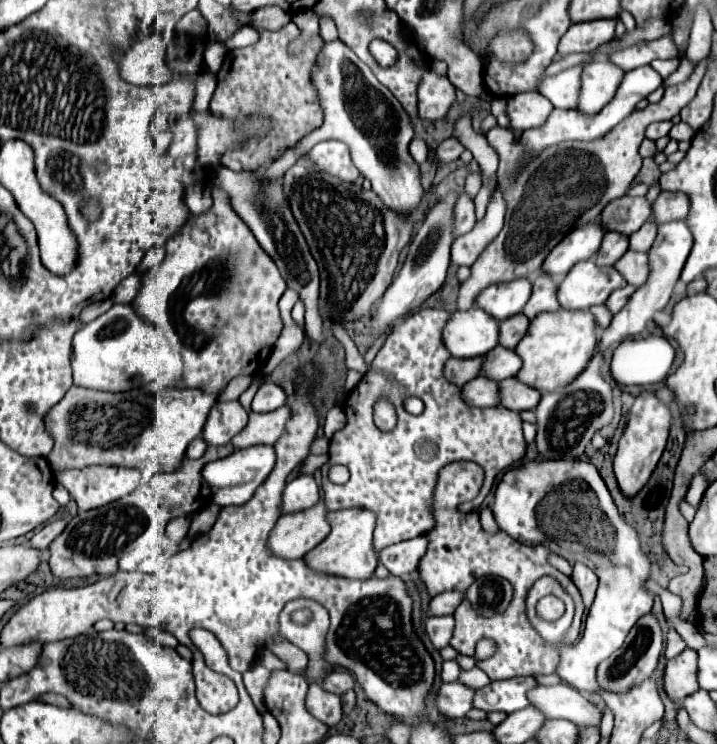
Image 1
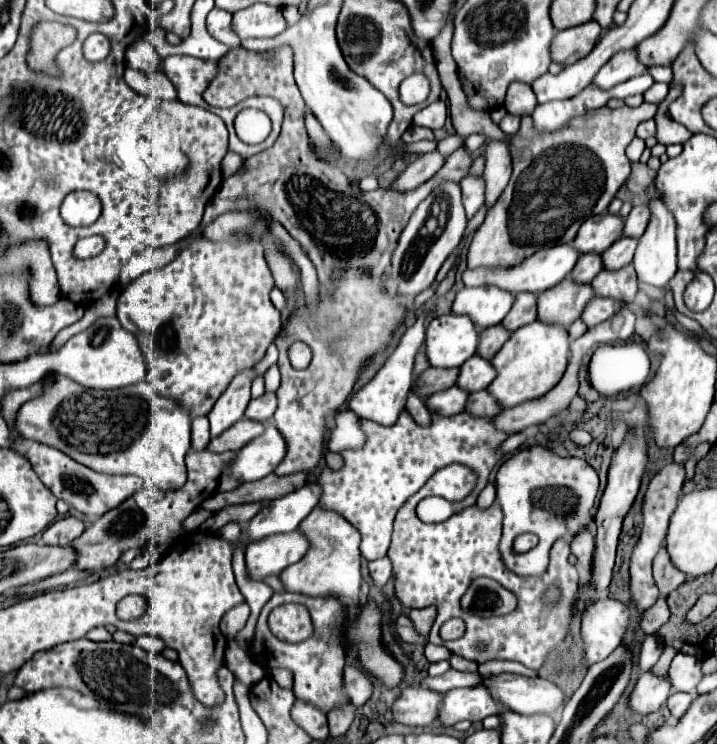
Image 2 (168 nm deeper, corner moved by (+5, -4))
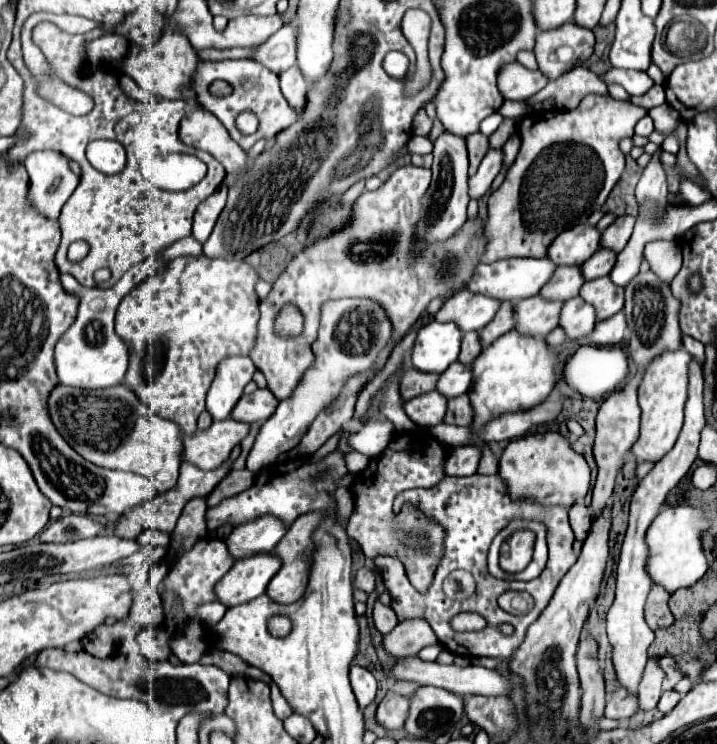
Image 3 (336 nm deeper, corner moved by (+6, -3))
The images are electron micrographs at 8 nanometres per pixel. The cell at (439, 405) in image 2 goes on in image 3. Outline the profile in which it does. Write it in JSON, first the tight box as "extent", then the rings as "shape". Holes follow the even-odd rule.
{"extent":[404,390,448,428],"shape":[[[434,390],[434,392],[428,392],[424,396],[416,396],[408,402],[404,402],[404,412],[408,414],[408,418],[414,424],[424,426],[424,428],[432,428],[444,420],[446,402],[448,400]]]}

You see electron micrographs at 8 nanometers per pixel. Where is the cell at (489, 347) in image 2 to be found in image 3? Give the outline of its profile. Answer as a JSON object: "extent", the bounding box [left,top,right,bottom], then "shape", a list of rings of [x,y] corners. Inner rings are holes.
{"extent":[458,332,482,366],"shape":[[[466,332],[462,336],[462,348],[460,348],[460,358],[458,362],[464,362],[466,366],[472,364],[476,360],[476,356],[482,352],[482,346],[480,346],[480,338],[478,338],[478,332]]]}

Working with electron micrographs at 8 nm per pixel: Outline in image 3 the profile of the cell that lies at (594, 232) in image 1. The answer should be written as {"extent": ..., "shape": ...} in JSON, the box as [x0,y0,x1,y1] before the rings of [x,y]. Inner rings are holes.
{"extent":[468,258,556,302],"shape":[[[508,258],[508,260],[498,260],[492,264],[480,264],[472,276],[472,282],[468,284],[468,290],[496,298],[500,302],[504,302],[504,300],[516,302],[522,298],[536,296],[540,292],[542,284],[546,284],[550,280],[554,270],[556,270],[556,264],[550,258],[540,258],[540,260],[536,260],[536,258]]]}

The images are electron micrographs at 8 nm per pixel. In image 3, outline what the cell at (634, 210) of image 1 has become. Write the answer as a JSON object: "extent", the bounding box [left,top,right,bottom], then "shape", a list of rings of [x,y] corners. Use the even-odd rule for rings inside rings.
{"extent":[548,226,600,266],"shape":[[[574,226],[572,230],[564,230],[564,234],[560,234],[556,238],[556,242],[552,242],[552,246],[548,248],[548,258],[552,258],[552,262],[556,262],[558,266],[582,266],[596,250],[600,248],[600,232],[594,226]]]}

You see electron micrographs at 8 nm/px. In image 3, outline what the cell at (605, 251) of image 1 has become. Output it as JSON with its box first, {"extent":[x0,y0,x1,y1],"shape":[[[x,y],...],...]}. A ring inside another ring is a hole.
{"extent":[540,266,584,302],"shape":[[[558,266],[556,274],[552,274],[548,280],[548,286],[540,290],[540,296],[548,298],[550,302],[566,302],[568,298],[578,296],[582,284],[584,278],[578,266]]]}

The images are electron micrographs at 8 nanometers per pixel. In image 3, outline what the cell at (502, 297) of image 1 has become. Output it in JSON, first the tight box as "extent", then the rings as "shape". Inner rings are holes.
{"extent":[434,290,500,332],"shape":[[[462,290],[452,298],[444,300],[442,308],[436,312],[434,318],[438,322],[456,322],[462,332],[472,332],[482,330],[494,318],[498,306],[500,302],[490,296]]]}

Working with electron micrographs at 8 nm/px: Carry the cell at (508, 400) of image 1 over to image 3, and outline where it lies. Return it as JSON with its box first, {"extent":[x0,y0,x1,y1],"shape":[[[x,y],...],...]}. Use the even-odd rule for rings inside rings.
{"extent":[444,396,472,426],"shape":[[[458,396],[448,400],[448,410],[444,416],[444,424],[454,424],[454,426],[468,426],[472,424],[472,406],[468,396]]]}

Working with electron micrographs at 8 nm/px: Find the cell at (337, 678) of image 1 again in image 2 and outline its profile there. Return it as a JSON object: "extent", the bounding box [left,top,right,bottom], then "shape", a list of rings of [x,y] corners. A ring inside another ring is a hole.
{"extent":[343,667,371,707],"shape":[[[347,667],[345,673],[343,673],[343,689],[345,689],[345,695],[347,699],[359,707],[363,705],[369,697],[371,697],[371,681],[369,677],[357,669],[357,667]]]}

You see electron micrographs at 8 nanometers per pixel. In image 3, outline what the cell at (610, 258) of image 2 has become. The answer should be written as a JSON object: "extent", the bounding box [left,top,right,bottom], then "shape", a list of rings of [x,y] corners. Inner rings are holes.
{"extent":[580,250,616,280],"shape":[[[598,250],[596,254],[592,254],[592,258],[586,260],[586,264],[580,266],[580,268],[586,268],[584,270],[584,280],[594,280],[594,278],[608,276],[614,262],[616,262],[616,254],[612,250]]]}

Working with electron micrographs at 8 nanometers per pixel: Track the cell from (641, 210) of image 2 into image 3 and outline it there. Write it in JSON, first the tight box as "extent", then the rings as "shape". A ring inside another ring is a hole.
{"extent":[600,216,636,252],"shape":[[[620,216],[616,218],[604,232],[600,238],[600,248],[608,248],[612,252],[622,252],[622,248],[628,244],[628,238],[632,234],[636,218],[634,216]]]}

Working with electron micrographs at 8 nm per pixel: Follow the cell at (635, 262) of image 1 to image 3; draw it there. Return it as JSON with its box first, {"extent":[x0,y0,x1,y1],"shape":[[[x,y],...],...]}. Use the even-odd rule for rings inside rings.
{"extent":[580,276,624,322],"shape":[[[608,276],[584,282],[580,296],[596,308],[596,322],[614,316],[624,306],[624,288],[612,284]]]}

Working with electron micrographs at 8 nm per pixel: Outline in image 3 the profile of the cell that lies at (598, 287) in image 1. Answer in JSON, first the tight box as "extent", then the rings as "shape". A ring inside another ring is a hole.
{"extent":[514,296,562,338],"shape":[[[540,296],[518,300],[514,330],[534,338],[544,338],[550,330],[558,326],[560,308],[562,302],[546,302]]]}

